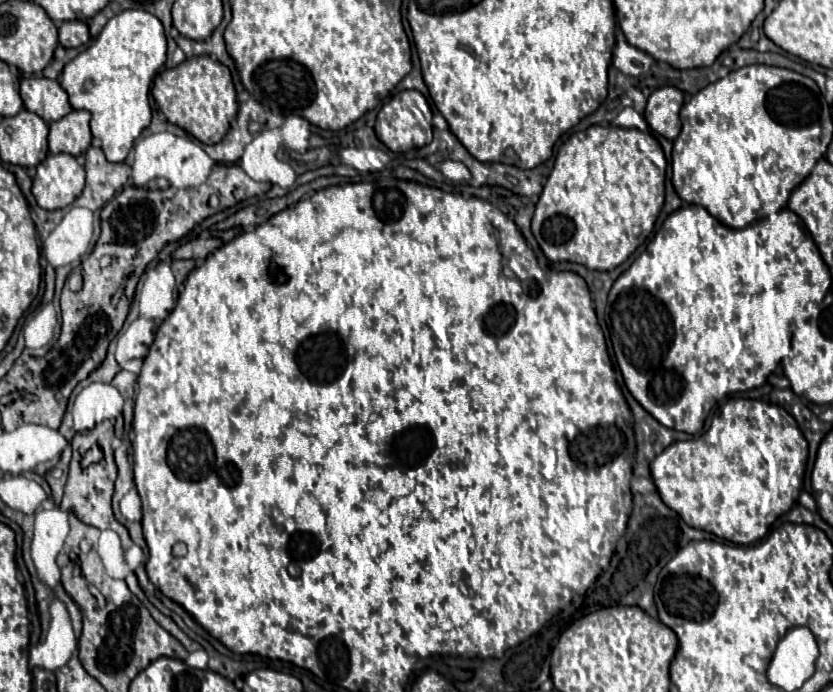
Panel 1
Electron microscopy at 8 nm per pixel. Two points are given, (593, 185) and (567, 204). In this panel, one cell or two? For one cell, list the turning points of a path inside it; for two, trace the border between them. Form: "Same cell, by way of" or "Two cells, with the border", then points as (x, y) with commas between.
Same cell, by way of (580, 195)

